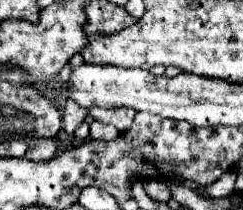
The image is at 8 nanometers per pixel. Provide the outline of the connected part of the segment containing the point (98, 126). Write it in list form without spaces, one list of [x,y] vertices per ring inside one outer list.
[[[101,122],[91,124],[91,138],[95,140],[113,140],[117,136],[119,136],[119,130],[115,130],[115,126],[107,126]]]

